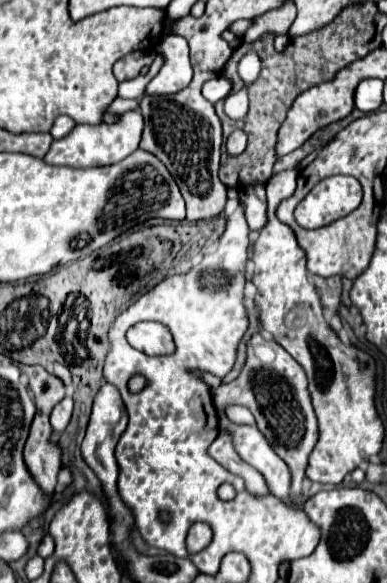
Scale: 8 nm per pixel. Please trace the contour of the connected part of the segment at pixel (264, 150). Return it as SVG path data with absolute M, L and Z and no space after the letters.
M327 27L319 29L317 33L309 33L309 35L297 37L297 39L293 37L283 53L275 53L273 37L267 35L265 39L261 39L257 43L243 43L241 47L235 49L231 59L227 61L227 65L223 69L223 75L233 81L233 87L239 87L241 81L239 81L239 75L237 75L237 63L247 51L251 51L255 47L257 55L261 59L261 75L259 75L259 79L253 85L247 87L247 93L249 93L249 115L243 119L243 125L241 125L241 129L249 137L247 149L239 157L229 157L225 151L221 155L219 177L221 177L221 183L225 187L233 187L233 189L239 191L239 189L245 189L249 185L267 183L271 179L273 165L279 159L277 153L275 153L277 129L285 121L285 115L291 109L291 103L305 89L327 81L327 33L325 31L327 31Z

